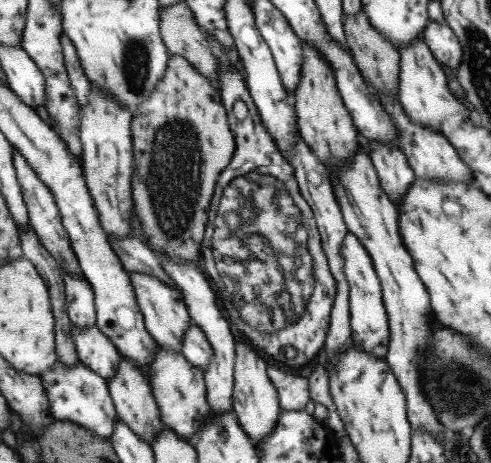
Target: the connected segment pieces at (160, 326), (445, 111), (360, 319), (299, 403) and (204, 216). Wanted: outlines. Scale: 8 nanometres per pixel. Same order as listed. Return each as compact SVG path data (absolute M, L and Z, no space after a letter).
M130 271L129 274L136 290L137 302L143 313L147 331L158 345L183 353L185 332L188 332L191 325L197 325L197 322L189 314L188 305L181 296L181 291L169 285L161 277L149 273Z
M422 37L413 39L411 43L403 43L398 50L399 53L399 74L398 74L398 101L403 107L403 113L417 125L423 125L441 133L441 123L445 122L448 116L456 114L465 117L474 117L474 114L459 103L447 87L447 76L441 68Z
M346 231L339 254L342 259L343 277L349 286L348 313L351 341L357 346L363 347L363 351L373 353L375 357L384 357L389 339L389 330L385 307L381 296L381 285L375 275L373 264L367 255L367 251L361 245L359 238Z
M275 361L269 364L268 374L272 377L272 382L280 394L283 410L304 410L303 406L307 406L307 402L310 402L307 380L303 376L297 376L294 371L281 370L277 365L275 366Z
M172 54L168 74L157 83L153 94L147 96L145 102L135 110L132 131L136 157L133 199L136 213L142 220L151 245L167 251L168 256L182 264L202 264L205 228L208 228L207 222L210 222L209 204L215 194L213 188L217 186L219 174L232 162L237 148L222 92L187 57Z

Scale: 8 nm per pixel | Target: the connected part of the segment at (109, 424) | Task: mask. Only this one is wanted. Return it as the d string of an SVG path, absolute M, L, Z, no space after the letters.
M58 360L56 366L53 366L53 370L43 375L42 382L43 386L47 388L51 414L55 419L71 419L83 427L91 429L95 435L113 440L118 412L107 379L91 370L81 360L75 365L67 365Z

